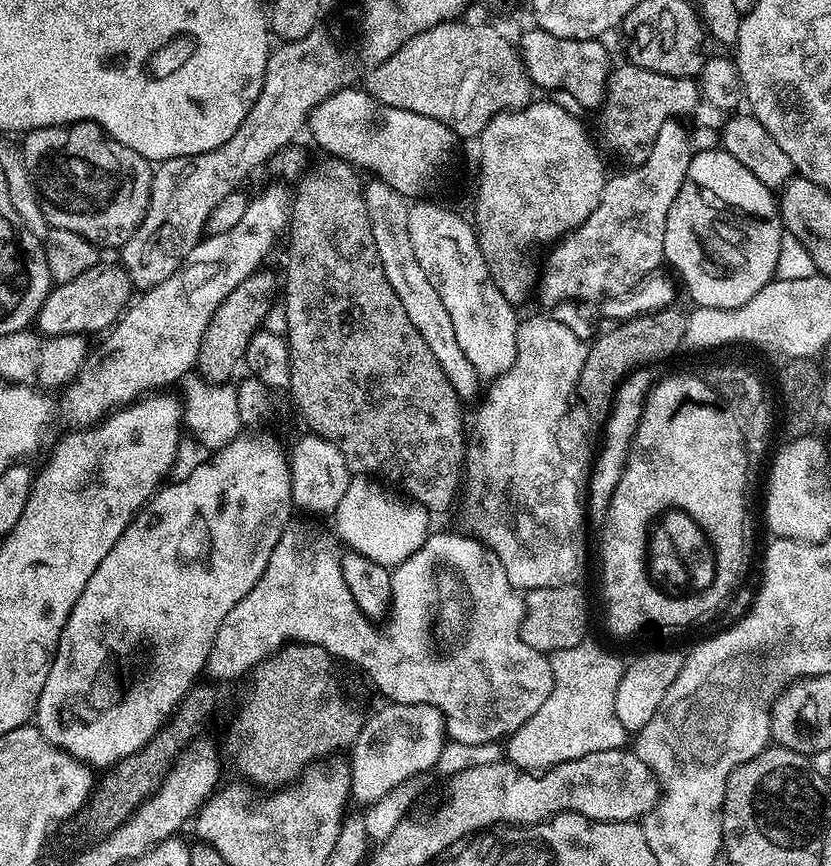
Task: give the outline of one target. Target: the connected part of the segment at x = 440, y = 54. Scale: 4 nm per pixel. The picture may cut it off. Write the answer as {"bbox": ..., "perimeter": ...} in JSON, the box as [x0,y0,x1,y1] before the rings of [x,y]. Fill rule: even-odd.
{"bbox":[362,22,480,120],"perimeter":[[[445,22],[414,32],[394,55],[386,58],[386,62],[371,65],[365,71],[368,73],[362,83],[363,91],[386,106],[410,110],[410,114],[422,114],[426,118],[444,116],[444,120],[448,120],[448,116],[452,116],[452,88],[456,88],[456,80],[460,80],[460,72],[456,72],[456,68],[460,68],[460,64],[456,64],[456,44],[460,44],[460,48],[468,48],[468,44],[476,44],[476,40],[480,40],[480,36],[472,36],[472,32],[468,32],[468,22]]]}

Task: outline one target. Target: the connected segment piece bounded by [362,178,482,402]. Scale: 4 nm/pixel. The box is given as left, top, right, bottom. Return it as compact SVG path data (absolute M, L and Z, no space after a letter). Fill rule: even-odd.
M375 178L363 185L364 201L368 217L372 223L374 246L378 246L378 258L382 258L382 270L386 270L386 282L394 286L394 294L398 294L398 302L406 309L410 322L414 322L414 330L426 338L426 346L430 346L430 354L438 358L438 366L442 366L442 374L446 374L446 382L460 397L461 401L475 401L482 392L482 377L470 366L466 354L458 346L454 338L454 322L450 322L450 314L446 314L446 306L442 306L442 298L438 298L438 290L430 286L430 278L426 278L426 270L418 266L418 258L414 258L414 246L410 246L408 230L409 201L399 192L383 184ZM481 384L481 388L480 388ZM476 396L476 397L475 397Z

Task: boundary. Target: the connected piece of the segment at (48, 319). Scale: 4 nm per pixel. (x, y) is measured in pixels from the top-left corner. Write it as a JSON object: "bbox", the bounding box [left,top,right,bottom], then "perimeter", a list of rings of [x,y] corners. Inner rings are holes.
{"bbox":[36,262,132,336],"perimeter":[[[107,262],[95,264],[85,273],[78,274],[77,278],[72,278],[70,282],[56,284],[45,298],[36,319],[40,334],[45,336],[64,336],[66,333],[85,335],[102,329],[105,331],[115,324],[131,299],[132,287],[123,267],[113,264],[107,264]]]}

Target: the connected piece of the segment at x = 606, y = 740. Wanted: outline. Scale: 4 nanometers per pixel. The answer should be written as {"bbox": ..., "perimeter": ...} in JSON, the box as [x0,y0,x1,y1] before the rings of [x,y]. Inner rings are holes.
{"bbox":[507,642,630,770],"perimeter":[[[590,642],[573,648],[576,650],[576,664],[580,664],[580,668],[576,668],[576,672],[568,672],[568,680],[552,684],[550,698],[538,706],[538,712],[517,732],[507,737],[507,763],[529,770],[543,770],[598,750],[624,748],[627,740],[629,743],[630,733],[623,728],[615,710],[615,694],[626,667],[625,661]]]}

